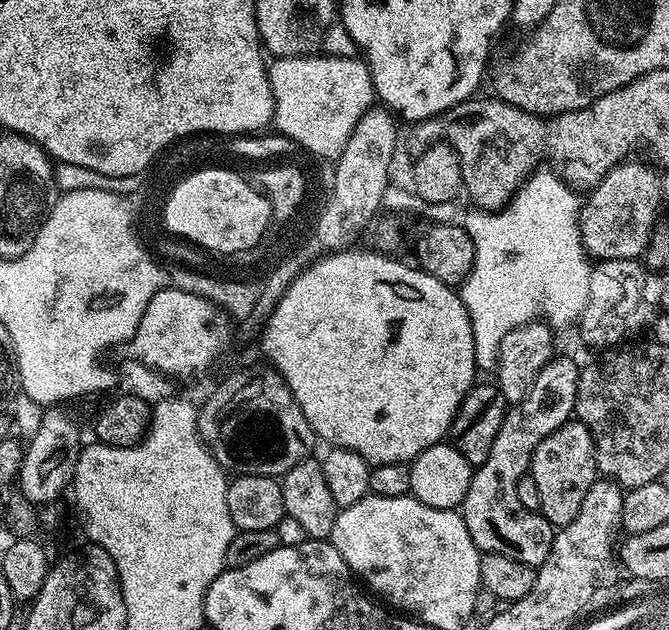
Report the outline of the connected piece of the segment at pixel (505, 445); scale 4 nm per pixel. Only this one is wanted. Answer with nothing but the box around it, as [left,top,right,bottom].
[462,355,580,566]

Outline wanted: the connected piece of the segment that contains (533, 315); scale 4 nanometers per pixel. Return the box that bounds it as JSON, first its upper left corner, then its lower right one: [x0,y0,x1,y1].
[458,171,593,369]

